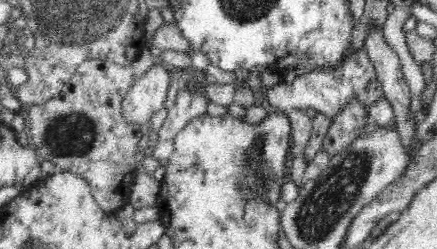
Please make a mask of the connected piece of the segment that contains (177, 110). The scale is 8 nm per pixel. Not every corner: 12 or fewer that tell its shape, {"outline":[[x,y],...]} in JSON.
{"outline":[[178,90],[168,108],[153,157],[166,165],[178,133],[192,119],[207,114],[209,99]]}

